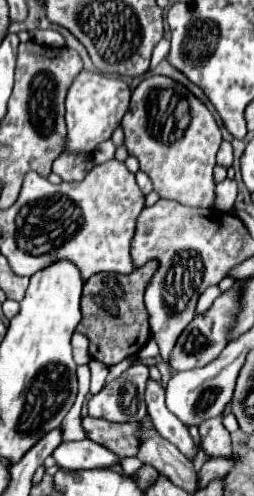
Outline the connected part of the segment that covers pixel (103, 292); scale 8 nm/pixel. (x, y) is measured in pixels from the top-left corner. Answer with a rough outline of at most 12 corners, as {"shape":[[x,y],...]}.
{"shape":[[157,261],[83,285],[77,333],[111,367],[149,341]]}

